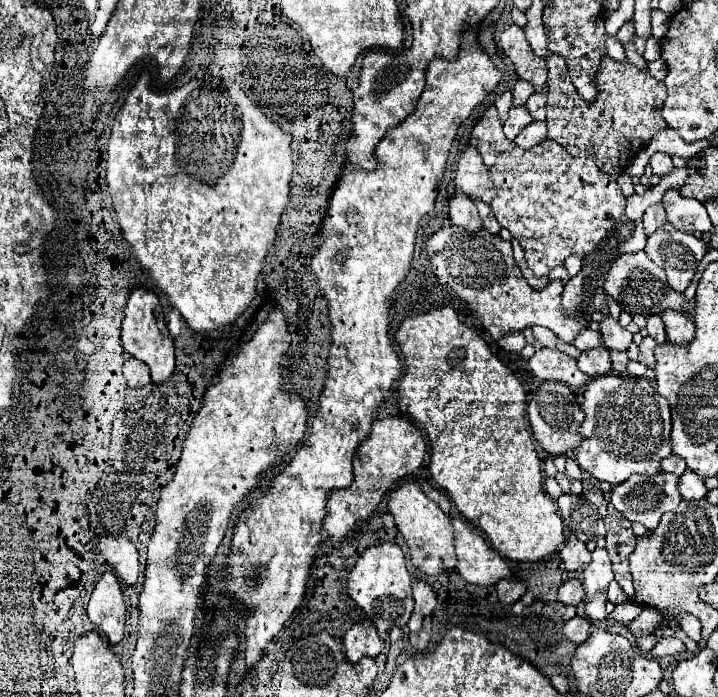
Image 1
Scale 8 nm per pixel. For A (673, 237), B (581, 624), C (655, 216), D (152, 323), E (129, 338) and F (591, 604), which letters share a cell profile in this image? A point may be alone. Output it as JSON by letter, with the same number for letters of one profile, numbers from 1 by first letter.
{"A":1,"B":2,"C":3,"D":4,"E":4,"F":5}

